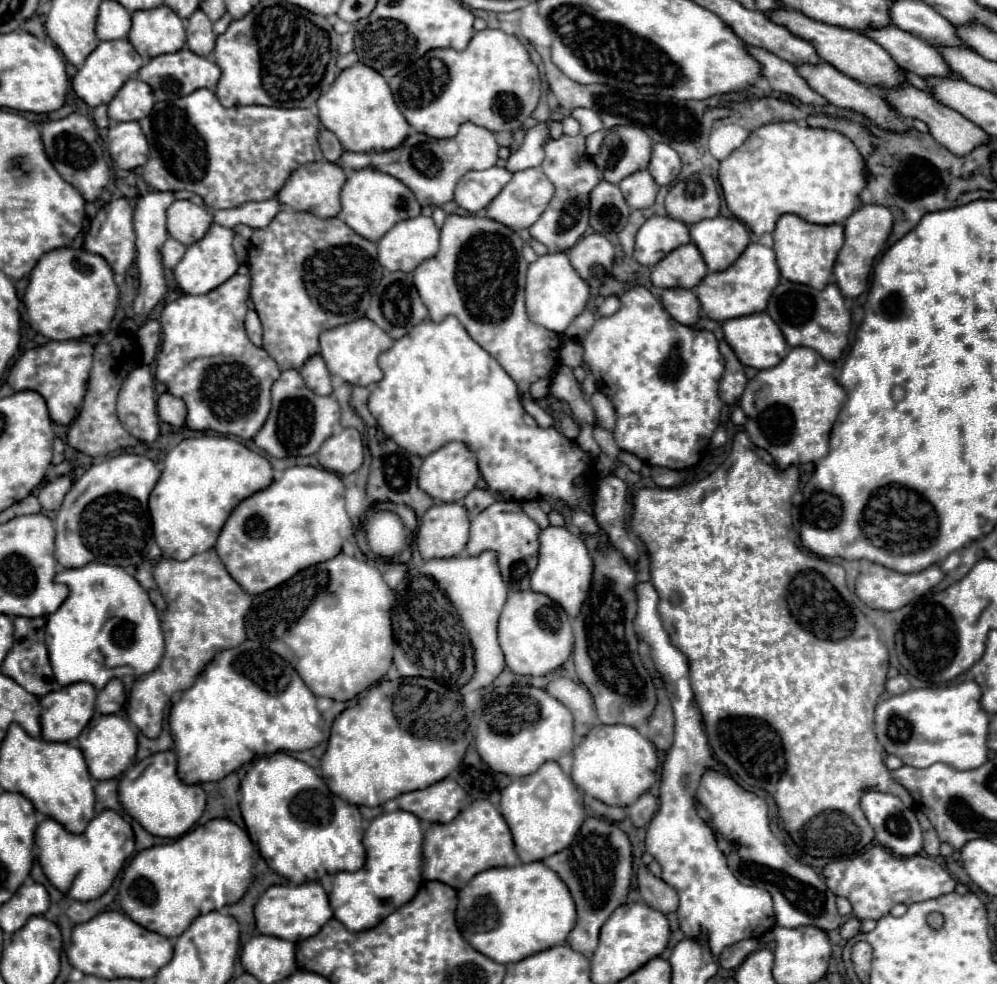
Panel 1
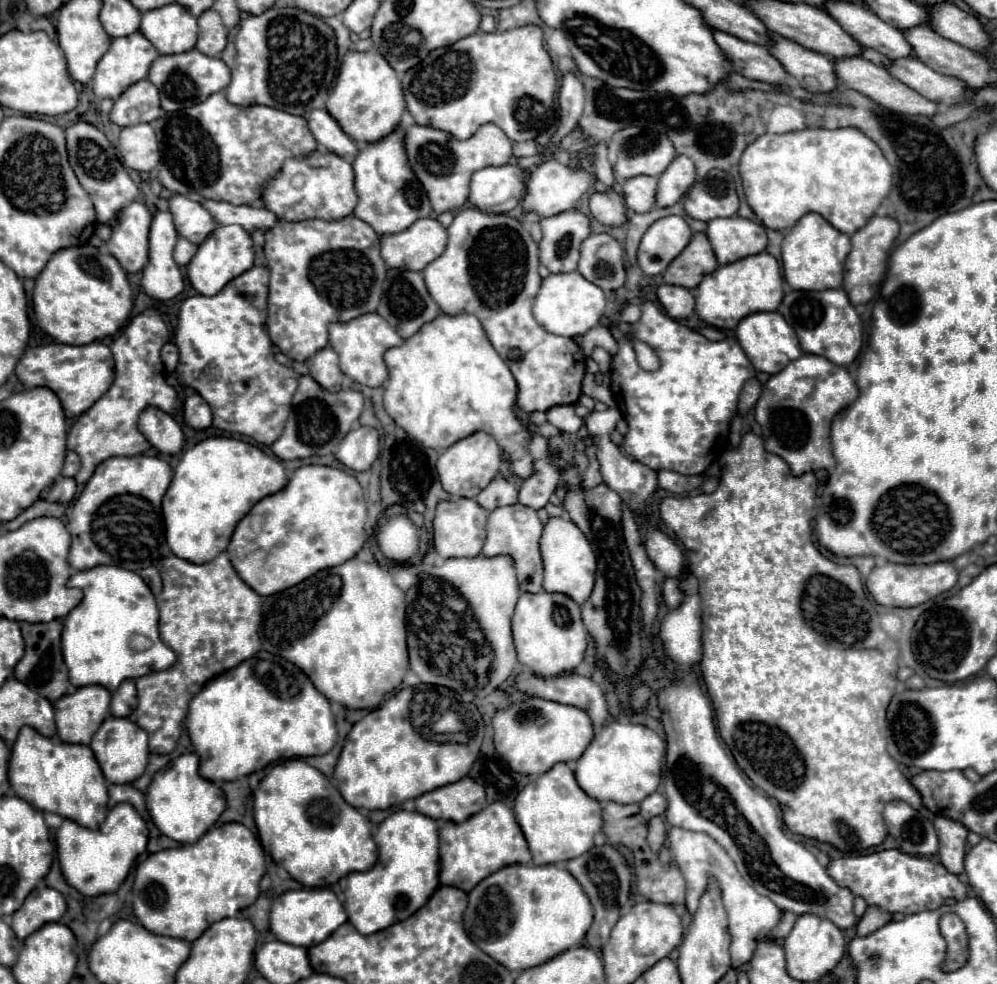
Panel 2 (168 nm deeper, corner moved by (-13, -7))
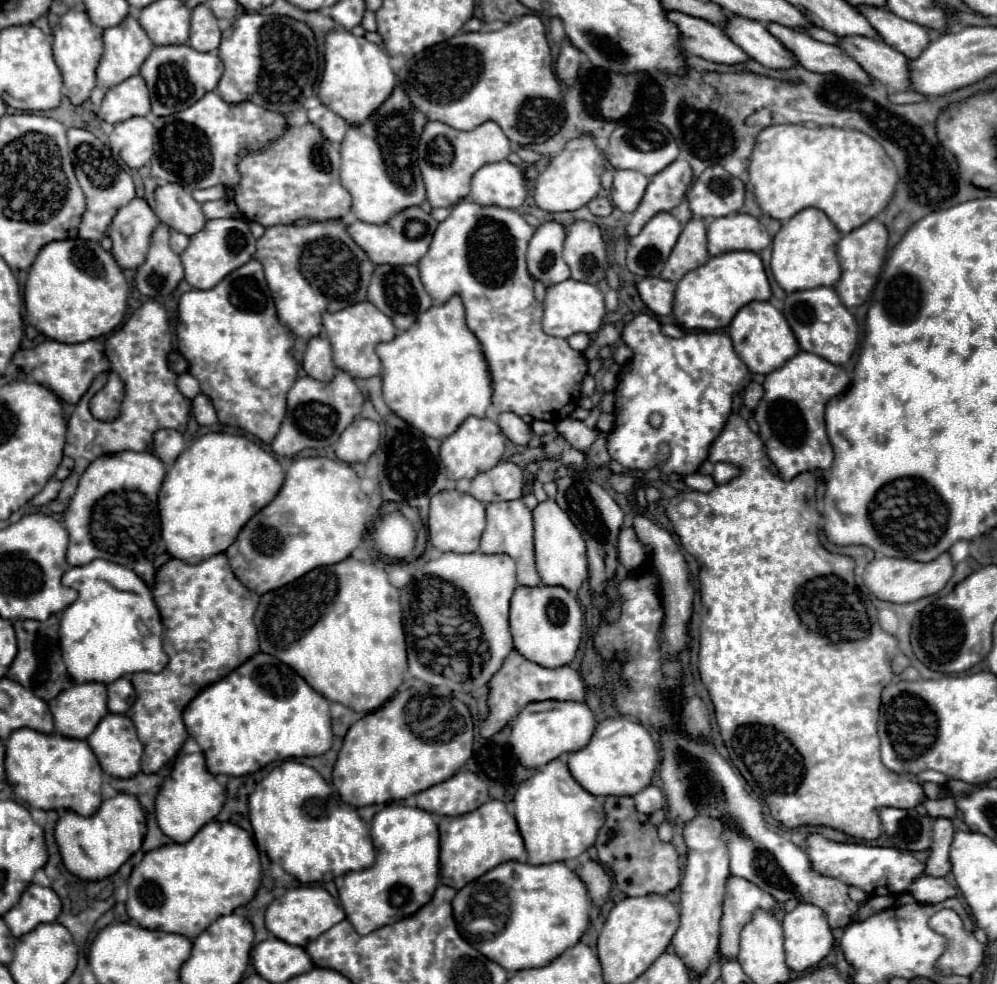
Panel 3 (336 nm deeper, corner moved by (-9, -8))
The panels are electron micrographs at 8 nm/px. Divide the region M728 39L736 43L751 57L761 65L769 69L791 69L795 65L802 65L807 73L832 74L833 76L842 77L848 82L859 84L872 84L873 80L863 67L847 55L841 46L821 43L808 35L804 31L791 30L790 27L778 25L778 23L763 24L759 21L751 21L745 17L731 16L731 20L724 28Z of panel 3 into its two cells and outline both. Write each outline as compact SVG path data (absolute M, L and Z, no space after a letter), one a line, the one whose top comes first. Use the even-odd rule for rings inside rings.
M735 15L724 30L728 39L739 45L751 60L766 68L791 69L798 64L795 55L769 32L766 24Z
M768 23L766 24L769 32L779 39L779 42L783 43L784 47L787 47L788 51L791 51L792 55L795 55L796 62L799 65L802 65L807 73L820 73L819 76L824 74L832 74L833 76L842 77L848 82L855 82L859 84L872 84L873 80L867 71L863 70L863 67L851 58L850 55L847 55L841 46L830 45L827 43L821 43L808 35L804 31L791 30L790 27L784 27L783 25L778 25L778 23Z

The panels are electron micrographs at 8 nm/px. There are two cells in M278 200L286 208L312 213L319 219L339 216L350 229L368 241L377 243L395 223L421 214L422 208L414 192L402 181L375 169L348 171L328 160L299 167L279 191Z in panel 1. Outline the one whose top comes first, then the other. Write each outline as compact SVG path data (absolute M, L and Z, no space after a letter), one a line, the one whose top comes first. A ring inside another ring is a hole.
M322 160L310 163L294 171L285 187L282 187L282 190L279 191L277 198L288 209L312 213L319 219L331 219L331 217L336 217L340 214L340 194L348 174L348 171L337 166L335 162Z
M362 168L348 174L340 197L339 218L360 237L375 243L382 239L382 236L386 235L395 223L418 217L423 208L416 200L414 192L410 191L409 187L406 187L402 181L369 168Z

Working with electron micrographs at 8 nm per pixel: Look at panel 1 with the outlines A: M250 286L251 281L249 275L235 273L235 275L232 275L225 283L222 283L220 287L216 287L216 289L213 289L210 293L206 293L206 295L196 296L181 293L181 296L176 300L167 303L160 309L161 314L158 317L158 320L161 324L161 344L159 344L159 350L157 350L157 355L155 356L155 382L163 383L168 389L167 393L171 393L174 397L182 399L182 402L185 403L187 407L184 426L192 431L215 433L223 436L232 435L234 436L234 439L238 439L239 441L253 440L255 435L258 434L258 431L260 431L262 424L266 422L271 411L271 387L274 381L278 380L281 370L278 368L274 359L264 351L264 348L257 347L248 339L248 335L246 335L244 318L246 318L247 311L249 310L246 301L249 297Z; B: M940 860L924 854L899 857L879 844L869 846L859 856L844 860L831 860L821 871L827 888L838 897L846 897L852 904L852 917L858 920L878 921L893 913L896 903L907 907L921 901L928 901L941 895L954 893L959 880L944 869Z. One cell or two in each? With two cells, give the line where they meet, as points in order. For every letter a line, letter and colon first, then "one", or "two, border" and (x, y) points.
A: one
B: one

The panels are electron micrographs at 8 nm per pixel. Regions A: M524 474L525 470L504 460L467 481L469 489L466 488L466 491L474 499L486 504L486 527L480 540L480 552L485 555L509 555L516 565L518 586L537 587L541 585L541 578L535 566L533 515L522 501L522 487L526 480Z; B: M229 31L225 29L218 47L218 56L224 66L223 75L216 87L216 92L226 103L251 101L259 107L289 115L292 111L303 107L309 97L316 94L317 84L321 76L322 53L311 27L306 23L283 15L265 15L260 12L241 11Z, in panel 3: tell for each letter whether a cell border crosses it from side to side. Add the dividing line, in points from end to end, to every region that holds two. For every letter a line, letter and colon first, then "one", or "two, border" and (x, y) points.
A: two, border (521, 498), (503, 500), (486, 504)
B: one

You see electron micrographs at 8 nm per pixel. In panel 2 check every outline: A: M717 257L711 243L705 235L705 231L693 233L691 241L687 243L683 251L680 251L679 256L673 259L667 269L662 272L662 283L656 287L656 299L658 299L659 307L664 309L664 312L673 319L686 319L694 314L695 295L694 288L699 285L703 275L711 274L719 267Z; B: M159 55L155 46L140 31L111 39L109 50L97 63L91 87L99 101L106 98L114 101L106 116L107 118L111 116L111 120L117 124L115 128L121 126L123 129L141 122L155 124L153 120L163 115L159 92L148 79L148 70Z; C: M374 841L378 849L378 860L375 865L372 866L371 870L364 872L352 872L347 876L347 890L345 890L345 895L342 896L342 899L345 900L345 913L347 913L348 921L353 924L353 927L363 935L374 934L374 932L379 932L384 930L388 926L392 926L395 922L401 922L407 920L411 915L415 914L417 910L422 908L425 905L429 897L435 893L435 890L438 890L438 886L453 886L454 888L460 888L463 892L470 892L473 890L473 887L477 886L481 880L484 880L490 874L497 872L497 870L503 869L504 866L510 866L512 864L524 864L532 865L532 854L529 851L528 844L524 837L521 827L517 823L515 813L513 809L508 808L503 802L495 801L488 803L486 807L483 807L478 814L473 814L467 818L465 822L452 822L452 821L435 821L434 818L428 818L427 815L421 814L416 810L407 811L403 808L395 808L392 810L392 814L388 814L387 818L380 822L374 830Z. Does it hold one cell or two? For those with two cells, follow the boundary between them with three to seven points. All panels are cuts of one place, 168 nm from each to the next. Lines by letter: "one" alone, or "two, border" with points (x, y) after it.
A: two, border (663, 282), (682, 285), (693, 291)
B: two, border (147, 79), (143, 78), (132, 82), (114, 101)
C: two, border (440, 822), (437, 827), (438, 882), (440, 884)

